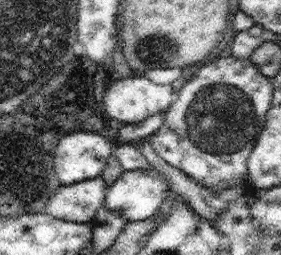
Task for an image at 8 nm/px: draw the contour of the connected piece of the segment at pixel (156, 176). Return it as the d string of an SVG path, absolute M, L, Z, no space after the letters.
M125 170L106 189L105 208L125 216L125 221L145 220L157 213L170 185L159 170Z

